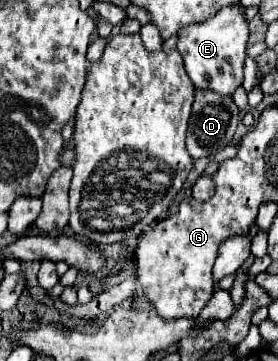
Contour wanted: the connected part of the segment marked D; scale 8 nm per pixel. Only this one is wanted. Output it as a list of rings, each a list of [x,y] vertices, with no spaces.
[[[195,90],[195,104],[189,118],[189,130],[187,130],[187,150],[191,158],[203,158],[213,156],[221,148],[229,146],[237,128],[239,108],[233,102],[233,96],[223,96],[213,90]]]

